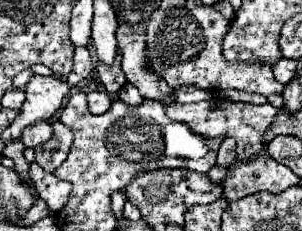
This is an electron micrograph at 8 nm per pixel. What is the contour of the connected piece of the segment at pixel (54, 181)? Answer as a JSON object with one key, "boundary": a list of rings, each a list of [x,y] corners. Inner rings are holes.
{"boundary":[[[31,163],[31,171],[29,173],[31,173],[31,179],[35,183],[39,199],[43,199],[47,203],[49,211],[53,215],[57,215],[67,203],[67,197],[69,197],[69,191],[71,191],[71,183],[57,179],[53,173],[43,171],[37,163]]]}

